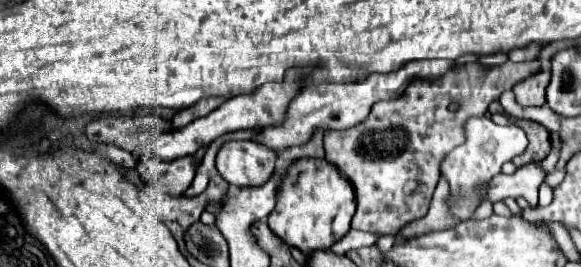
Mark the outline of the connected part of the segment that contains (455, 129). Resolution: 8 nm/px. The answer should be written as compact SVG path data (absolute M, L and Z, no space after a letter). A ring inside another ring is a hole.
M507 60L493 68L469 62L449 70L437 80L413 80L401 98L377 102L369 118L353 128L327 130L325 158L335 164L355 188L357 212L351 228L385 236L397 234L407 222L423 218L441 176L439 166L445 154L465 142L465 122L473 116L483 116L501 92L511 90L535 72L539 72L537 60L521 64ZM451 102L461 104L457 112L449 110Z

